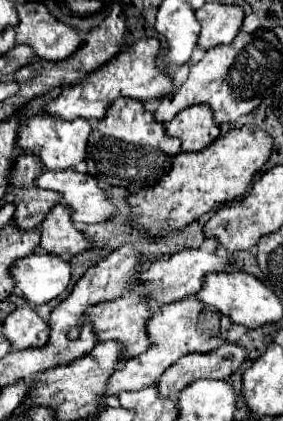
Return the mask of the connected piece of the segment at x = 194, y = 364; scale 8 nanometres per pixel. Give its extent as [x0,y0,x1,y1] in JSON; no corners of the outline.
[157,342,247,396]

